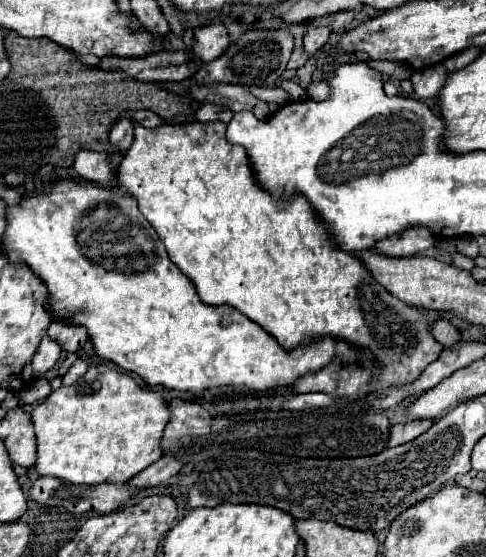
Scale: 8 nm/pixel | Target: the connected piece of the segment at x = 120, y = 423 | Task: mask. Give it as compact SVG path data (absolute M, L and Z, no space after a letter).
M104 363L90 365L86 375L74 385L60 387L46 401L34 405L32 423L38 437L38 459L34 469L42 477L54 475L78 485L126 483L162 457L160 437L164 425L168 425L168 417L168 403L158 391L140 387L134 377Z

